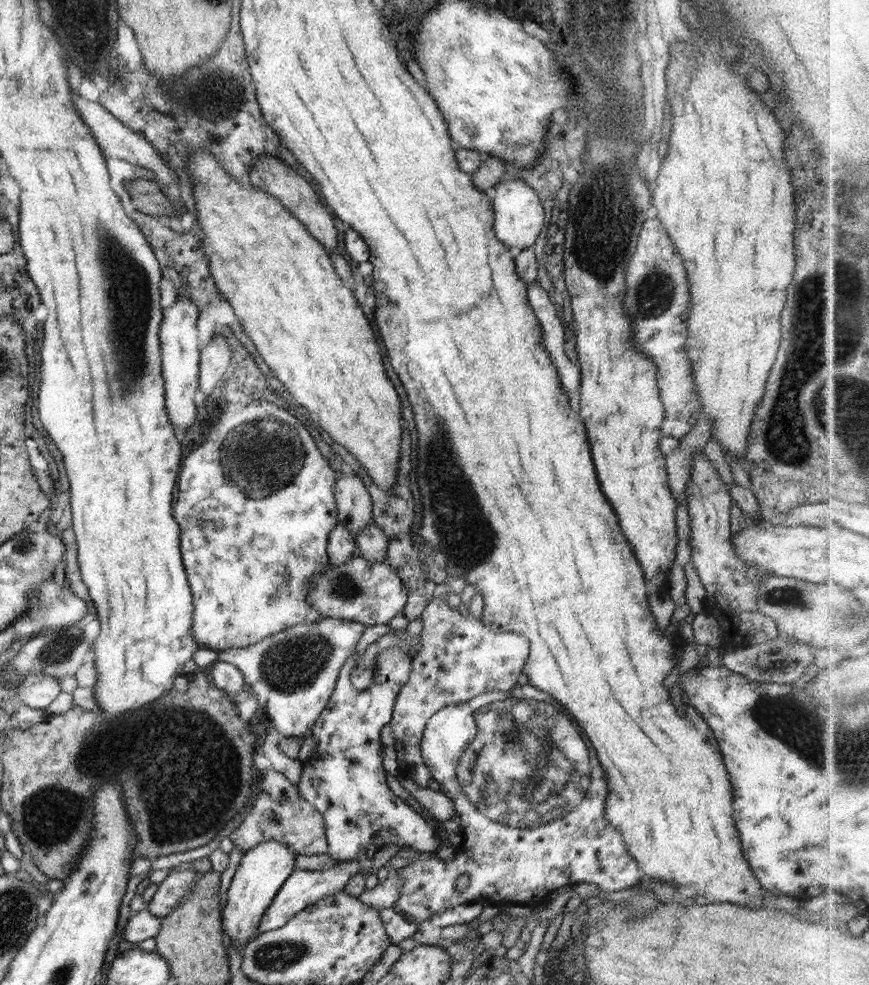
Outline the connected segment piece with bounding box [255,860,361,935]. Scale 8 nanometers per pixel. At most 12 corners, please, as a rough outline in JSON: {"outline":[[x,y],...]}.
{"outline":[[358,860],[293,872],[255,934],[284,926],[322,898],[343,892]]}

